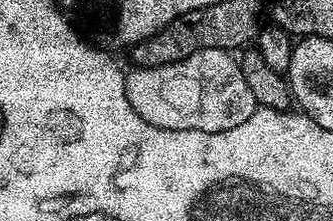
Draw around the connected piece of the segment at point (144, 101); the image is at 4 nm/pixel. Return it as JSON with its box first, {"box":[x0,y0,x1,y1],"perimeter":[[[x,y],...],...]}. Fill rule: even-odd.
{"box":[126,48,257,132],"perimeter":[[[217,48],[193,52],[164,66],[141,66],[126,75],[129,104],[149,124],[166,130],[225,132],[245,124],[257,109],[234,53]]]}

